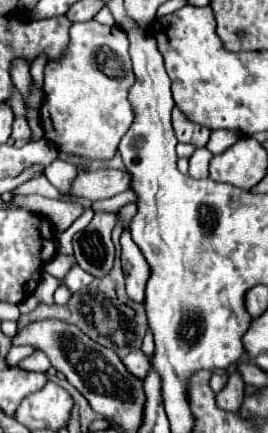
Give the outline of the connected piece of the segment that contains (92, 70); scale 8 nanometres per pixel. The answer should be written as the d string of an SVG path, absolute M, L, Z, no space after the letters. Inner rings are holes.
M96 20L76 22L70 28L68 52L62 60L48 62L44 68L44 102L40 120L46 140L60 152L90 160L112 160L120 138L134 122L128 90L134 84L128 38L122 28L104 26Z

